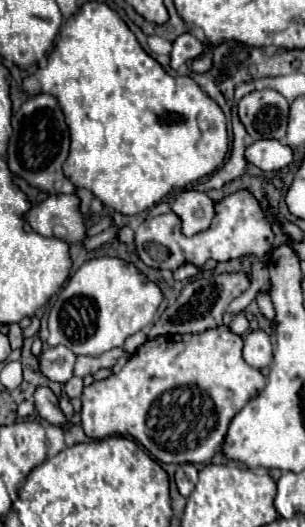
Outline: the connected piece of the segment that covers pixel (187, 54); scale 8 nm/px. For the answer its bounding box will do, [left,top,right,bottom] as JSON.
[172,33,204,69]

